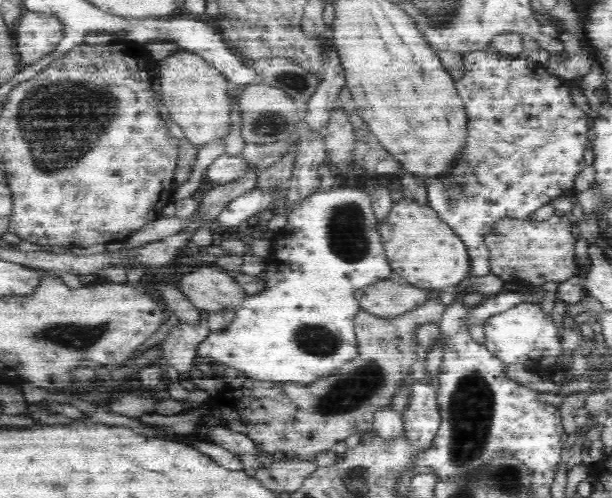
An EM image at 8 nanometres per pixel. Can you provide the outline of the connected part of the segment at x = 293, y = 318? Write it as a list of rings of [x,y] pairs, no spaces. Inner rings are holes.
[[[363,179],[345,181],[331,190],[316,188],[306,198],[287,206],[286,226],[268,240],[268,254],[263,258],[266,268],[254,277],[261,282],[261,290],[240,300],[234,319],[226,327],[210,331],[196,346],[196,356],[212,358],[216,364],[236,368],[248,379],[282,385],[324,378],[336,366],[356,355],[355,320],[361,304],[354,298],[354,292],[392,276],[372,206],[373,187],[373,181],[368,190]]]

